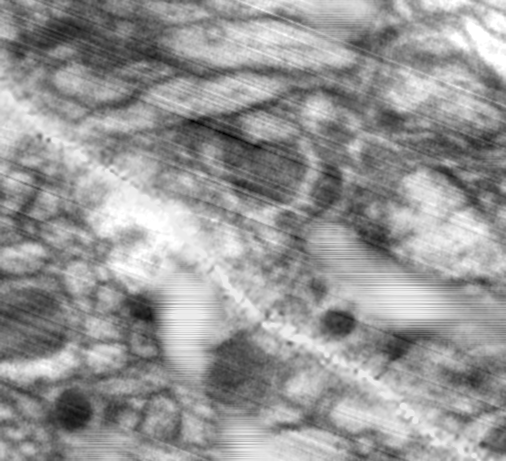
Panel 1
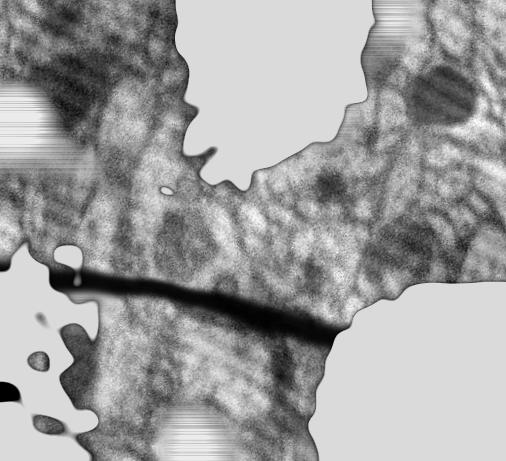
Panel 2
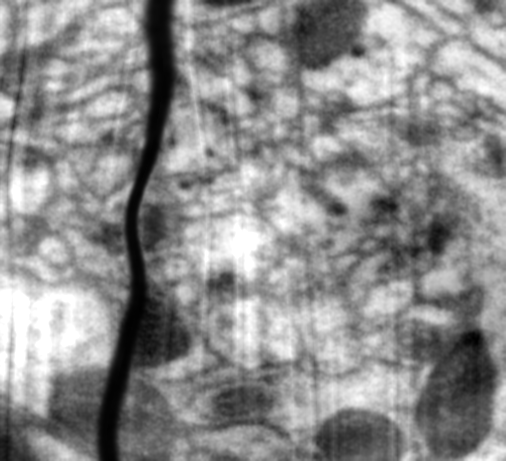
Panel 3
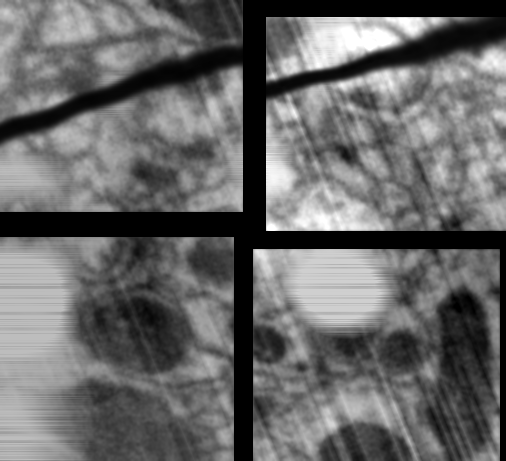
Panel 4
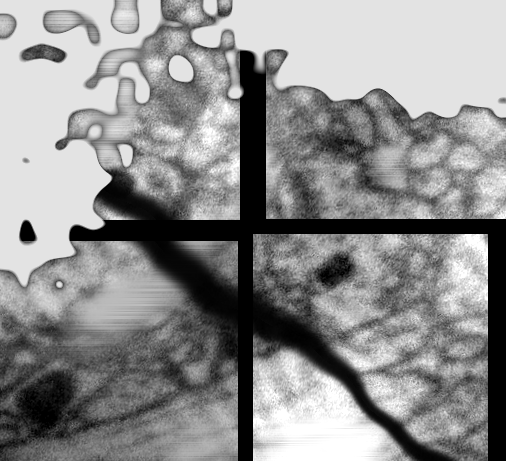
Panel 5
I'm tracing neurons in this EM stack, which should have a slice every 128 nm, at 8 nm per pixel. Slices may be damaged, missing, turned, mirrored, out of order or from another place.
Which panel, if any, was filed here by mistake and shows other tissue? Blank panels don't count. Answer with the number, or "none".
none

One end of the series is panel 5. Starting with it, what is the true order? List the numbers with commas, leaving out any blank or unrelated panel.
5, 1, 2, 3, 4

